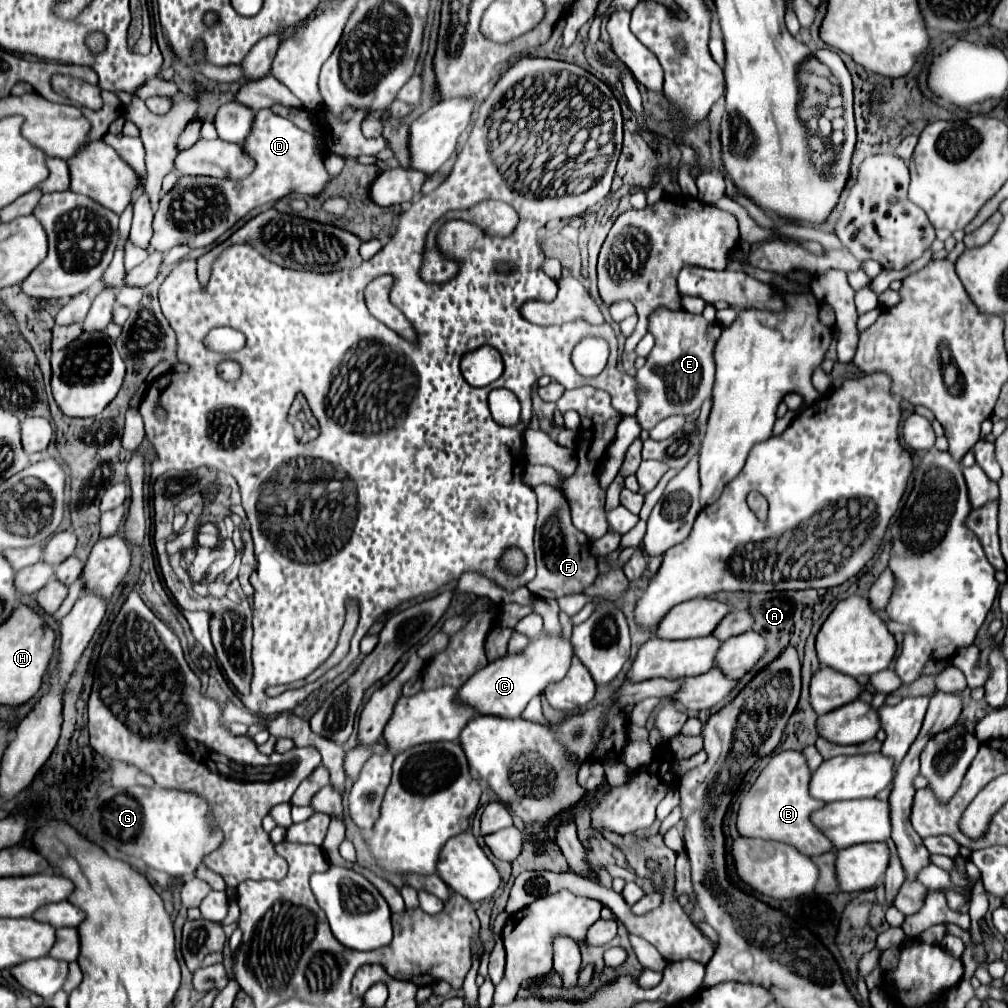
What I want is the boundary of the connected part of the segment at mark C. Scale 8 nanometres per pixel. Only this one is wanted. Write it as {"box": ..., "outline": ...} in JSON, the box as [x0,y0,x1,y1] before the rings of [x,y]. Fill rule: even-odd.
{"box":[457,634,573,718],"outline":[[[541,634],[529,642],[525,652],[521,654],[507,654],[499,658],[479,672],[475,672],[459,690],[457,690],[457,704],[473,708],[479,716],[499,716],[499,718],[519,718],[527,706],[527,702],[545,690],[549,682],[561,680],[571,664],[573,644],[559,638]]]}

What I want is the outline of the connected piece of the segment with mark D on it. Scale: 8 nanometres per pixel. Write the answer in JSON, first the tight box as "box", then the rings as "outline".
{"box":[149,110,331,252],"outline":[[[259,110],[255,114],[251,132],[243,142],[243,150],[255,160],[255,168],[247,178],[231,180],[211,176],[181,176],[179,182],[161,196],[153,218],[153,238],[149,242],[155,250],[167,252],[177,244],[185,244],[189,248],[211,246],[249,210],[273,204],[291,192],[309,196],[319,194],[321,188],[331,180],[323,168],[323,156],[315,150],[313,136],[297,128],[293,122],[279,118],[271,110]]]}

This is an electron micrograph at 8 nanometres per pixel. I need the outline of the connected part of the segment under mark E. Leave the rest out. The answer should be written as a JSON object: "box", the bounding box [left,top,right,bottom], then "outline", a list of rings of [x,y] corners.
{"box":[635,308,721,430],"outline":[[[657,308],[649,316],[649,334],[657,338],[671,336],[671,344],[655,344],[647,354],[647,362],[637,370],[635,382],[639,386],[639,410],[637,418],[643,430],[651,430],[657,422],[683,414],[689,416],[701,408],[701,404],[711,398],[713,388],[713,346],[721,334],[721,324],[707,322],[701,314],[691,314],[687,310]]]}

